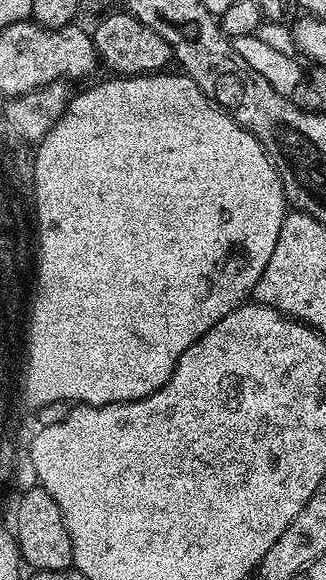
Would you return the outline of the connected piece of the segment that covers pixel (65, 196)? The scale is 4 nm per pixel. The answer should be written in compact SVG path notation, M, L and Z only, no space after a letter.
M145 74L142 76L126 76L123 78L108 78L101 84L96 84L93 88L88 88L85 92L80 92L71 97L68 101L68 108L56 120L56 125L44 135L34 148L33 159L33 186L35 188L35 207L34 224L38 229L40 227L40 238L38 234L38 244L40 240L40 265L36 268L36 297L31 297L30 303L34 306L34 322L32 323L32 368L29 372L23 373L24 392L28 395L28 400L32 406L49 404L66 400L76 404L93 404L96 408L103 404L121 404L131 400L141 400L150 394L154 394L162 387L172 376L176 369L176 363L181 354L194 343L209 332L215 324L226 314L230 314L235 308L240 307L255 293L258 278L262 278L262 270L266 270L266 262L270 262L270 254L274 254L274 245L278 243L278 230L282 230L282 222L286 215L286 201L282 182L276 173L276 167L270 162L266 150L238 122L234 122L221 108L216 107L207 96L198 90L198 86L190 77L177 74L177 76L168 76L169 74Z

